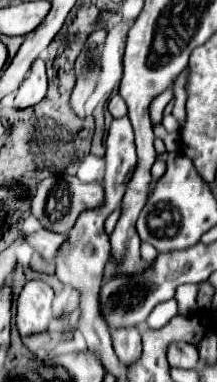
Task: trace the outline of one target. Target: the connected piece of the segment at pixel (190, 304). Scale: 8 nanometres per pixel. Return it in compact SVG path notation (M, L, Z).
M183 284L177 288L175 296L177 304L179 304L179 316L191 316L197 308L195 308L195 296L197 296L197 286L195 284Z

